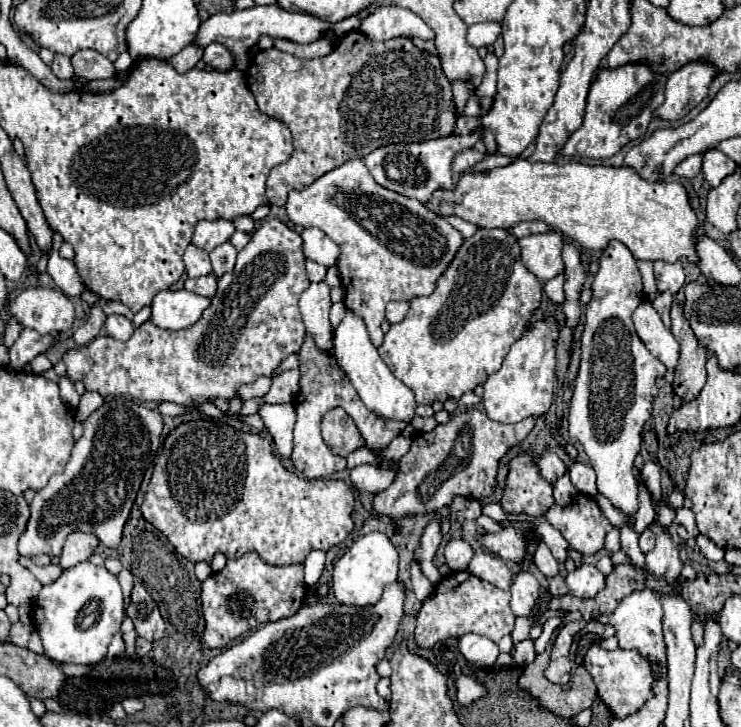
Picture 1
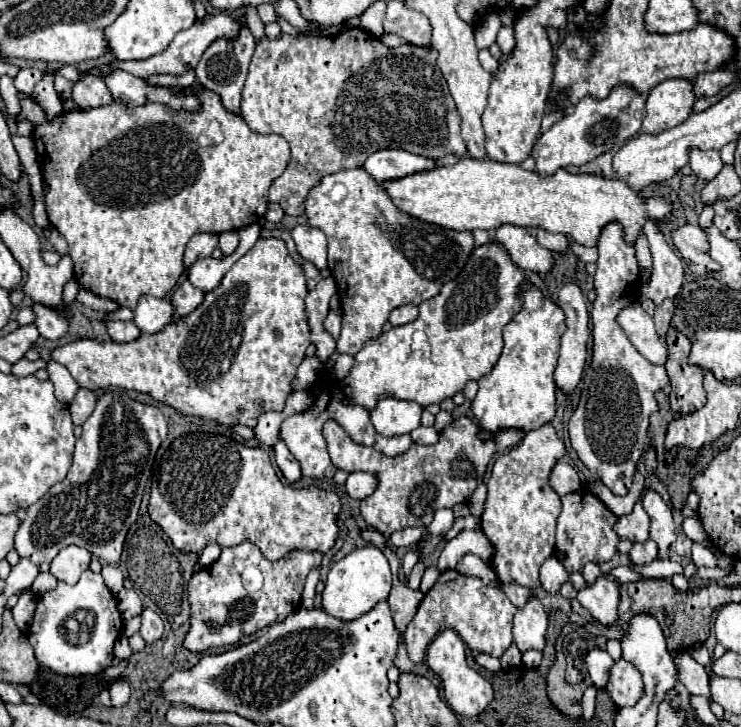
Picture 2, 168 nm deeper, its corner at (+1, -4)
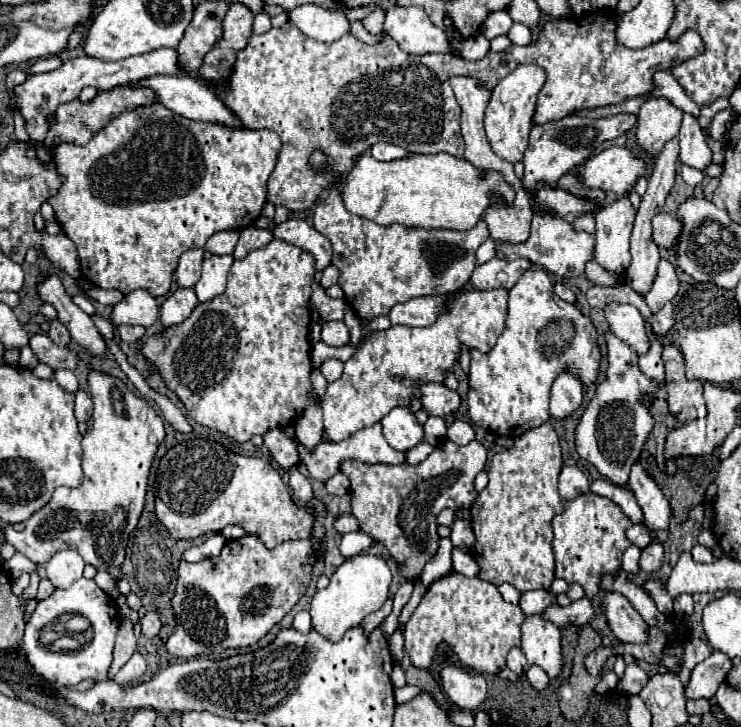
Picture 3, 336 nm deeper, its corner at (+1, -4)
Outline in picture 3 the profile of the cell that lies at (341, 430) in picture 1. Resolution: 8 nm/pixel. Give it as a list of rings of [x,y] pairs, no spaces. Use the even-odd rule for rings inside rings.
[[[445,441],[433,449],[433,453],[421,461],[419,465],[367,465],[361,461],[345,461],[341,471],[351,481],[351,513],[359,521],[359,531],[375,539],[377,543],[385,545],[389,555],[399,563],[399,573],[409,581],[417,581],[425,563],[437,553],[439,549],[439,535],[437,535],[437,515],[445,509],[469,509],[477,497],[473,487],[475,475],[483,471],[487,463],[487,451],[479,441],[471,441],[469,445],[455,445]]]

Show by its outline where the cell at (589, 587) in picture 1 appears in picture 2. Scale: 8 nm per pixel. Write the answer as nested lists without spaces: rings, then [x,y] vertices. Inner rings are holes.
[[[597,577],[595,583],[579,589],[575,597],[597,621],[611,625],[617,619],[617,603],[619,591],[617,583],[607,577]]]

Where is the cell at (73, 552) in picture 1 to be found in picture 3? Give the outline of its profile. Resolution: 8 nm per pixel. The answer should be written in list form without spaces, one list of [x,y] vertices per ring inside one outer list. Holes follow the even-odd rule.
[[[63,549],[55,553],[45,565],[47,579],[57,589],[69,589],[77,579],[81,579],[83,567],[85,567],[85,561],[75,549]]]

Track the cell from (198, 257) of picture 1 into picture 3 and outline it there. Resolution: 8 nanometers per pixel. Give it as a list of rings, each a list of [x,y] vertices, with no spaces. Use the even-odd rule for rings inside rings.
[[[213,255],[203,261],[203,273],[197,285],[193,287],[197,293],[197,299],[201,303],[211,301],[213,297],[221,295],[227,285],[227,273],[233,263],[231,255]]]

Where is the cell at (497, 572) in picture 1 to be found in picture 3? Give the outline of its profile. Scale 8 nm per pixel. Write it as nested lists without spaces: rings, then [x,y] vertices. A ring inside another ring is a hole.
[[[525,591],[521,595],[521,603],[519,607],[523,609],[525,615],[533,615],[533,613],[541,613],[549,603],[551,603],[551,591]]]

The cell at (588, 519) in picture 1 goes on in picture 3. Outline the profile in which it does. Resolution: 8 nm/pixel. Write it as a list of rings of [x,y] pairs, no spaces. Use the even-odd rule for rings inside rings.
[[[597,493],[579,495],[565,503],[565,511],[553,519],[555,539],[551,543],[555,555],[555,575],[567,583],[579,583],[587,597],[595,597],[601,591],[603,575],[613,575],[621,569],[621,557],[631,541],[625,537],[631,521],[621,507]]]

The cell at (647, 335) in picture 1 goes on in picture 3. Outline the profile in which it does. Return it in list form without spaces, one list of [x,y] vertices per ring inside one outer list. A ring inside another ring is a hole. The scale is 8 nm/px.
[[[609,303],[603,307],[603,313],[609,323],[609,329],[621,341],[625,341],[639,355],[647,353],[649,339],[647,339],[647,331],[645,331],[645,319],[633,305]]]

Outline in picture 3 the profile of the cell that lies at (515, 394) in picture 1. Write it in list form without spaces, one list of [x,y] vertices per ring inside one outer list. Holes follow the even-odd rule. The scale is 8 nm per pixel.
[[[527,269],[509,291],[507,307],[507,325],[495,347],[489,353],[471,349],[467,403],[475,425],[493,435],[519,437],[549,419],[549,391],[557,375],[569,371],[577,375],[583,387],[591,387],[597,381],[601,349],[591,319],[573,303],[565,303],[553,293],[551,279],[545,271]],[[553,319],[557,319],[557,323],[549,323]],[[569,319],[577,323],[577,341],[569,341],[573,339],[573,323],[569,323]],[[543,327],[545,331],[541,331]]]

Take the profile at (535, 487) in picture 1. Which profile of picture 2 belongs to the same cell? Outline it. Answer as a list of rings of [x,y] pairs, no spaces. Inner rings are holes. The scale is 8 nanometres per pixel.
[[[543,425],[527,431],[523,441],[501,455],[493,465],[481,529],[497,549],[491,565],[505,583],[519,583],[527,589],[539,587],[539,567],[555,553],[555,523],[561,513],[561,499],[549,487],[547,479],[565,451],[555,429]]]

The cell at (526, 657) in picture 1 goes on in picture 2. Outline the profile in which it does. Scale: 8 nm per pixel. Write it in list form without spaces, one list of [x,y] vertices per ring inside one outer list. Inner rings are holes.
[[[531,595],[525,607],[517,609],[513,617],[513,637],[519,651],[543,649],[545,647],[545,631],[547,631],[547,613],[541,601]]]

